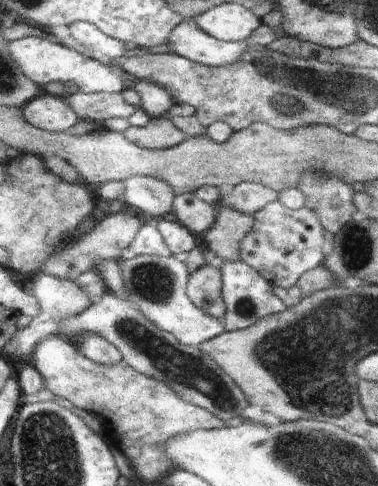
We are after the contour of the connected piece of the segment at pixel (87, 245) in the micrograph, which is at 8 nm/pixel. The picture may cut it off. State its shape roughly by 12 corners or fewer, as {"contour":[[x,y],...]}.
{"contour":[[106,216],[40,270],[76,280],[100,260],[119,263],[142,225]]}

